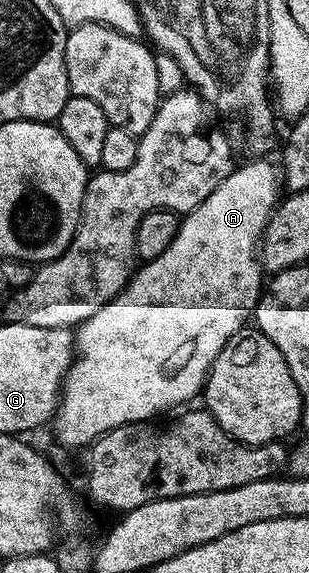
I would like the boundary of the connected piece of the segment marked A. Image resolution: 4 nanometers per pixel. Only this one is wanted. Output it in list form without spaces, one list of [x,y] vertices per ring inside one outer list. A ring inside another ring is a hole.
[[[251,158],[248,164],[240,163],[235,171],[228,174],[225,182],[201,202],[192,212],[186,213],[180,219],[179,232],[169,242],[161,255],[152,260],[146,261],[142,265],[143,269],[136,271],[131,279],[127,281],[127,287],[119,293],[115,299],[109,301],[97,314],[89,317],[84,324],[78,325],[74,333],[75,338],[75,358],[71,362],[71,368],[67,372],[67,377],[63,379],[63,391],[59,397],[59,407],[56,408],[53,417],[55,432],[59,435],[59,440],[63,444],[68,444],[71,448],[79,448],[90,445],[117,428],[130,427],[153,417],[169,408],[173,408],[183,402],[189,401],[200,395],[203,385],[207,381],[207,372],[211,369],[212,362],[221,354],[221,350],[236,334],[243,331],[245,325],[252,319],[255,311],[255,303],[259,300],[261,289],[265,284],[265,273],[259,263],[258,250],[259,242],[263,238],[263,231],[267,228],[267,223],[271,221],[271,214],[275,211],[281,199],[281,172],[278,167],[275,168],[267,161],[267,158]]]

